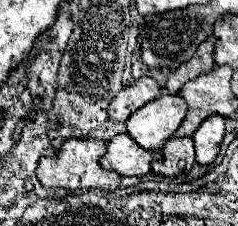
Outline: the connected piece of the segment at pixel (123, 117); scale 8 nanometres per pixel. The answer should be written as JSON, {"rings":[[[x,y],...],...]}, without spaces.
{"rings":[[[153,77],[135,79],[129,87],[123,87],[117,97],[113,97],[107,113],[115,121],[127,121],[131,113],[135,113],[141,105],[163,95],[163,87]]]}

